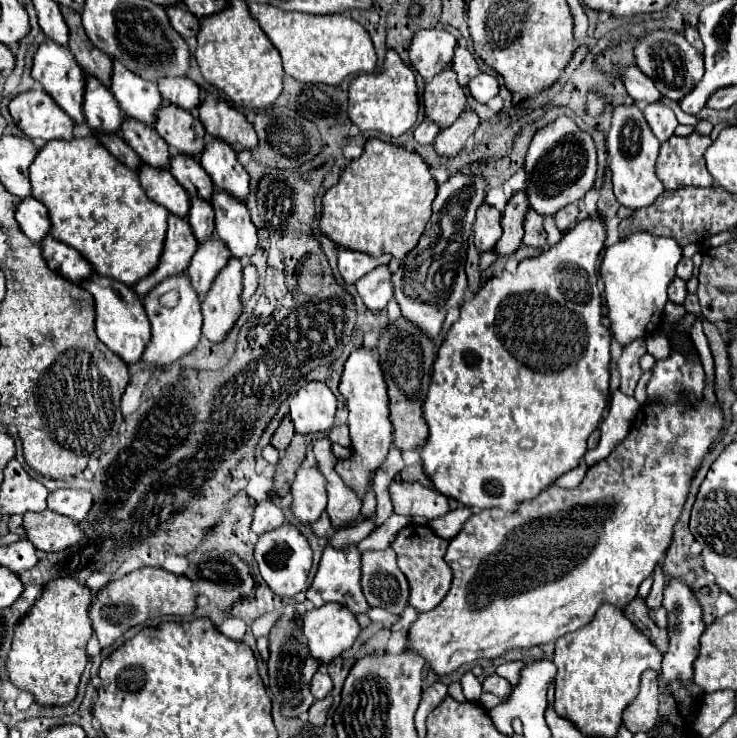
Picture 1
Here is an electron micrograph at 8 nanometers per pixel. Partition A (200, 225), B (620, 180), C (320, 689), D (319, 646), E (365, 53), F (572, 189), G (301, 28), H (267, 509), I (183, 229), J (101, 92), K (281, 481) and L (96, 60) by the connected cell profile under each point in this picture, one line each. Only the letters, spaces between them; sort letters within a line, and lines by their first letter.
A
B
C
D
E G
F
H
I
J
K
L

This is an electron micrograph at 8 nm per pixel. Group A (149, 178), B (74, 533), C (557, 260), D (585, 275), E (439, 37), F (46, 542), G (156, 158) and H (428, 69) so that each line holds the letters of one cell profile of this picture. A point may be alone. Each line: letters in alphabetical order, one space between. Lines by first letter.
A
B F
C D
E H
G

